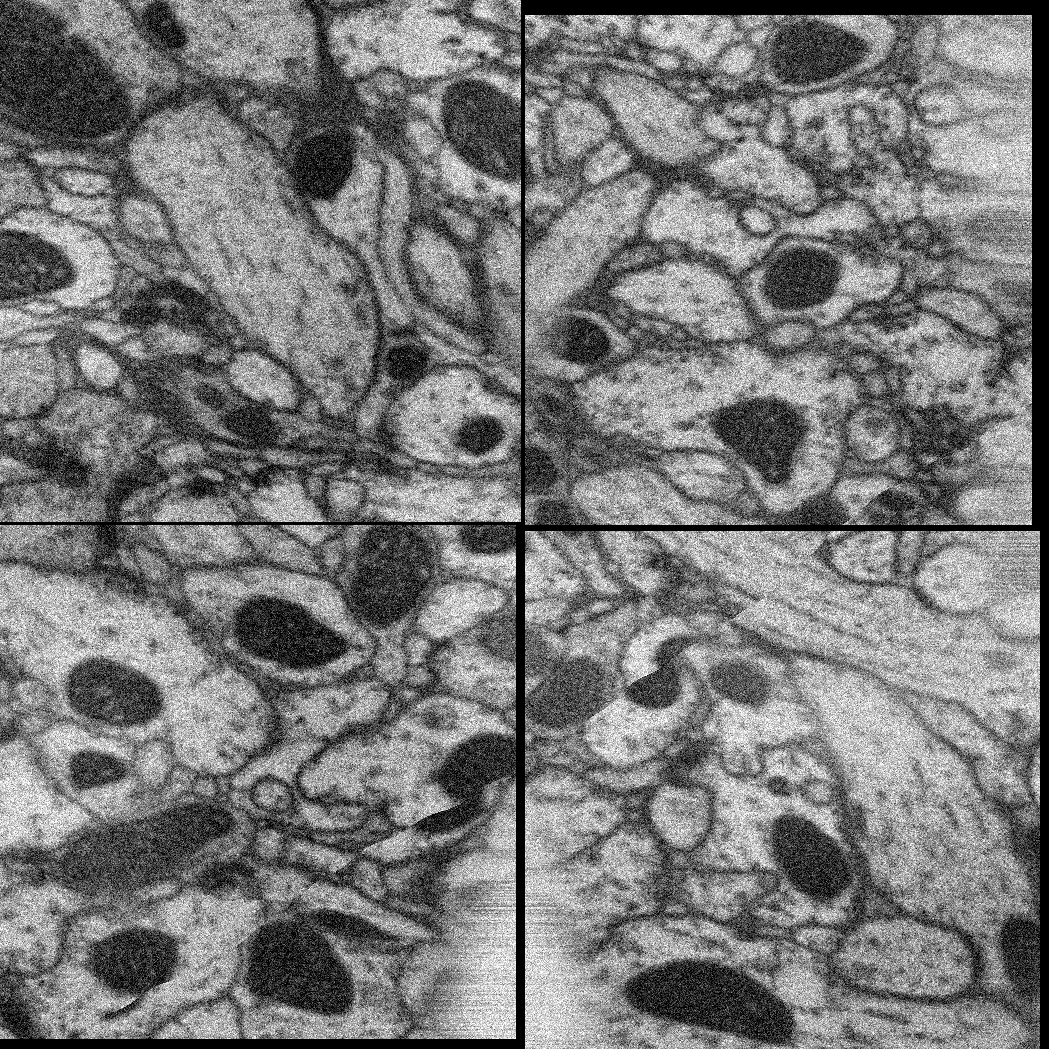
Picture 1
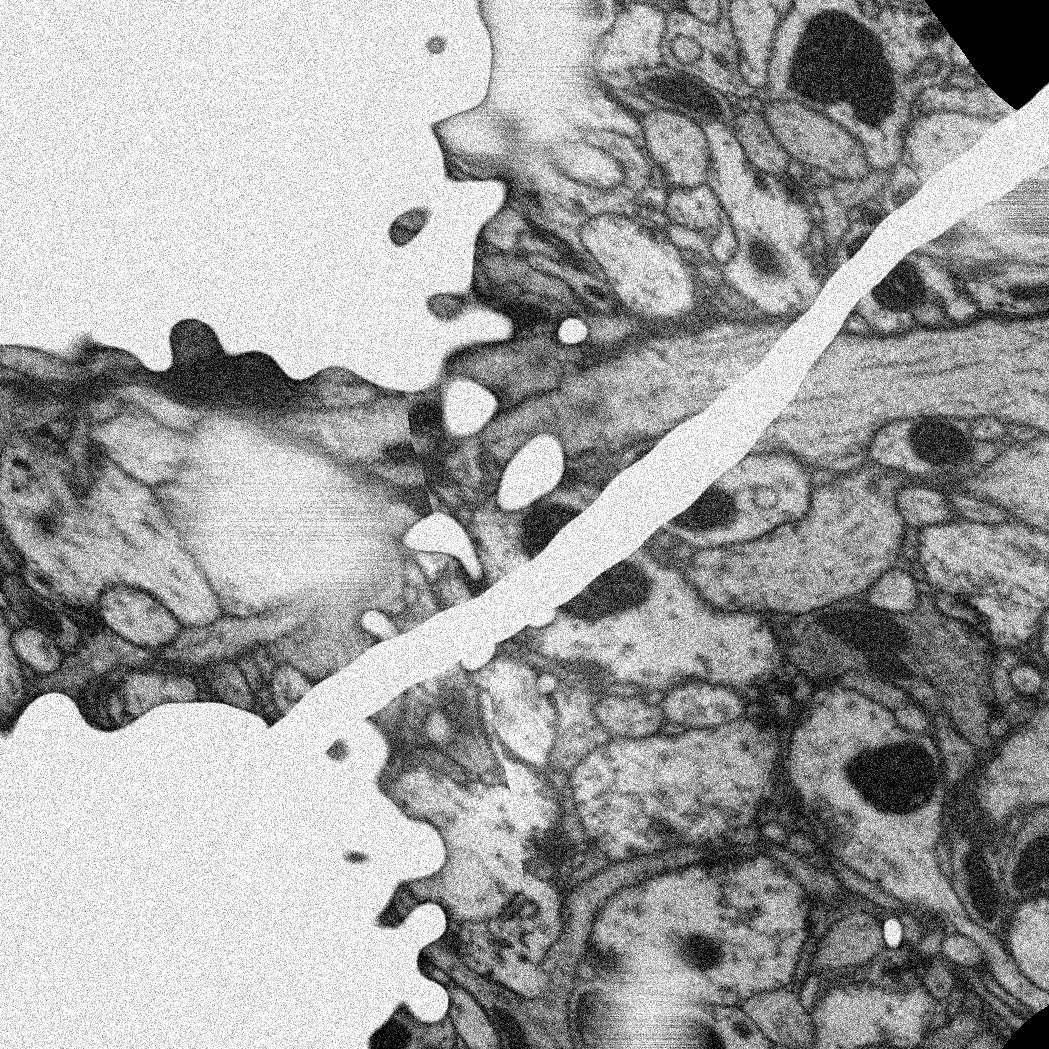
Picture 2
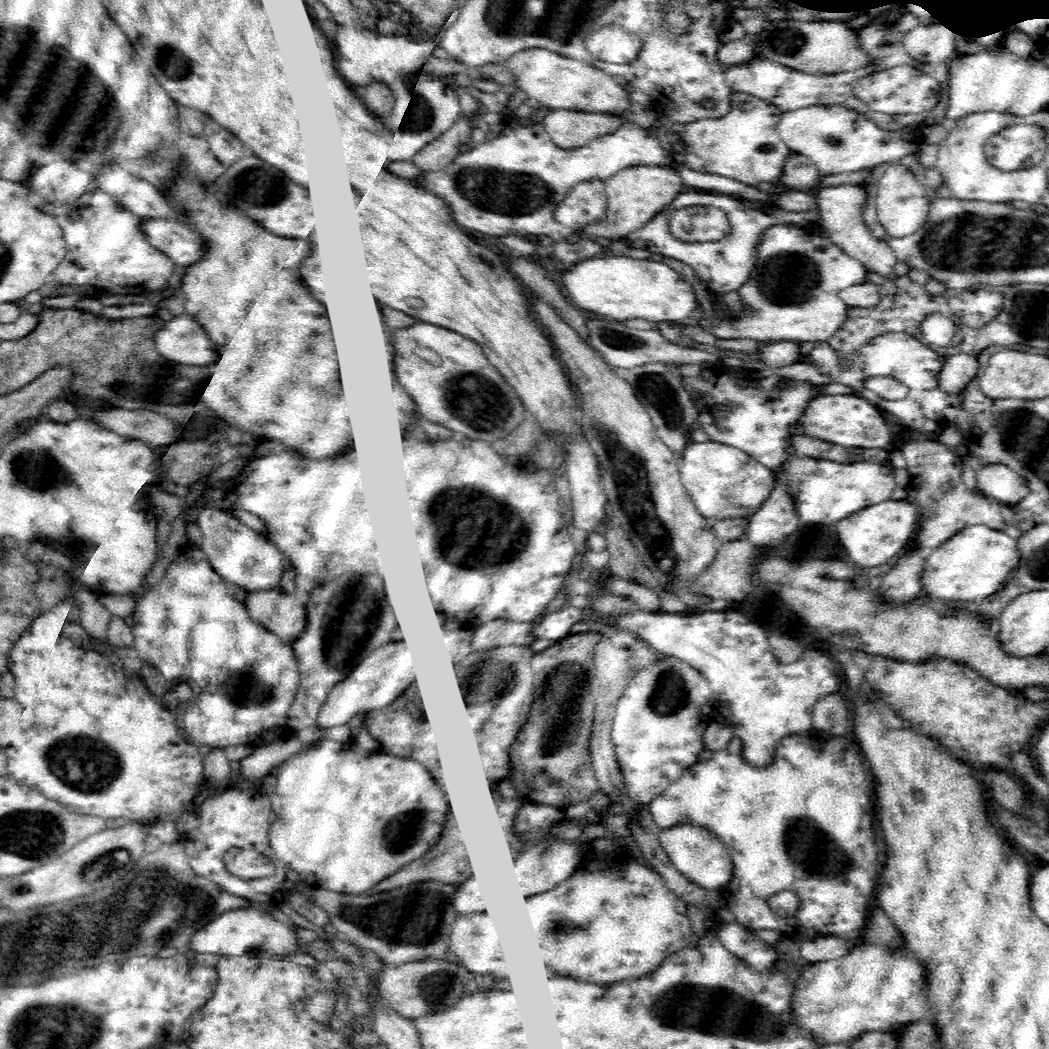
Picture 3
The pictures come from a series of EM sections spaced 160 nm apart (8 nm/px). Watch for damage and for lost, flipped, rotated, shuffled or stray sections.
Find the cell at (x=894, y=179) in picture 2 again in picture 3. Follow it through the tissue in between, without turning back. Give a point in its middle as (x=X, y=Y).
(x=436, y=9)

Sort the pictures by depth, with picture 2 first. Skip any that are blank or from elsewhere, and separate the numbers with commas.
2, 3, 1

